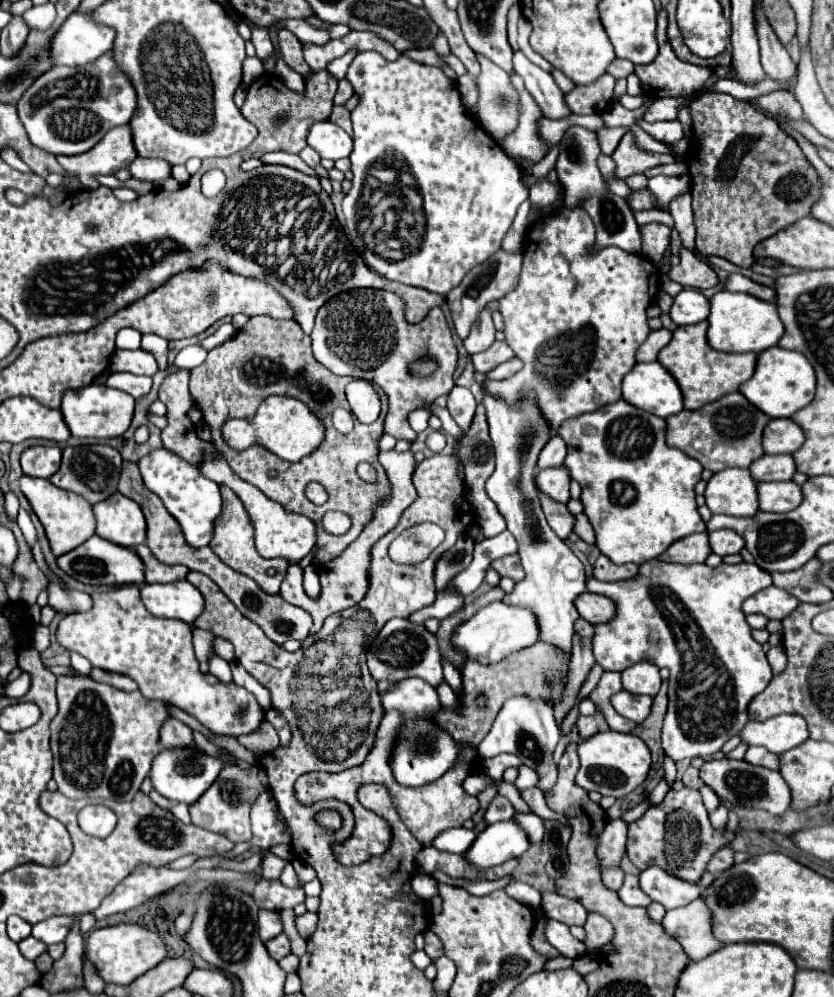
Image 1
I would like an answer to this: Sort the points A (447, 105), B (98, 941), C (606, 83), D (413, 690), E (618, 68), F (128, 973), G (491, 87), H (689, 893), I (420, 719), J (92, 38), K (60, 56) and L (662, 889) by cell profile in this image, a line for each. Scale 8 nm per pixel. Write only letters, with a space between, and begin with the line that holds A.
A
B F
C
D I
E
G
H L
J K

